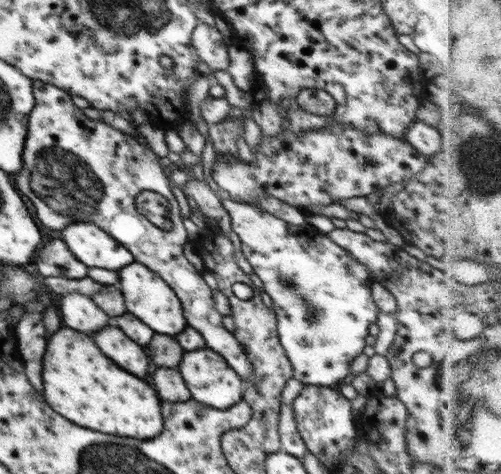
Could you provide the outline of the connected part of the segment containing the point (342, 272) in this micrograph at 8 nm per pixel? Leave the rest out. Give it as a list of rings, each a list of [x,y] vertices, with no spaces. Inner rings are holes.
[[[232,199],[221,200],[222,204],[226,207],[227,213],[229,213],[231,227],[233,231],[239,236],[241,241],[241,249],[243,255],[246,257],[247,261],[253,267],[255,275],[261,279],[263,282],[263,291],[271,297],[273,300],[273,310],[276,313],[276,318],[278,321],[277,331],[278,336],[289,358],[289,361],[294,367],[293,378],[298,379],[304,385],[316,385],[316,386],[327,386],[332,387],[341,383],[350,372],[350,362],[353,361],[357,355],[362,353],[365,347],[365,338],[369,335],[367,329],[369,325],[375,322],[378,318],[378,307],[372,297],[372,287],[365,286],[365,281],[371,282],[372,275],[367,269],[366,265],[363,265],[360,261],[355,261],[342,247],[339,247],[328,235],[320,234],[315,231],[309,225],[292,225],[282,221],[281,219],[267,213],[264,209],[261,209],[257,205],[248,204],[247,202],[237,202]]]

